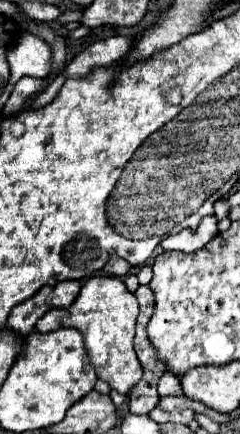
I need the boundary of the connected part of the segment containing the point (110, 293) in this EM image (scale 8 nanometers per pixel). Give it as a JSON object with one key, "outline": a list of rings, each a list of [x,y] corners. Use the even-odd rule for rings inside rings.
{"outline":[[[96,275],[82,285],[76,301],[68,309],[50,309],[36,323],[36,329],[40,333],[50,333],[60,327],[78,329],[84,335],[84,345],[98,379],[106,381],[118,393],[128,395],[130,389],[142,377],[142,365],[134,351],[136,317],[138,317],[138,303],[134,293],[126,289],[124,281],[120,277]]]}

